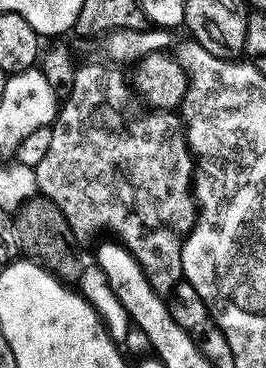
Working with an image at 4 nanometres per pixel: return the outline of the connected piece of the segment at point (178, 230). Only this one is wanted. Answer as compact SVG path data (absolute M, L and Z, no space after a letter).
M111 62L106 63L80 63L76 67L75 77L73 78L73 90L62 101L55 122L50 127L53 138L49 141L49 150L45 153L45 158L41 158L39 165L34 168L37 186L39 187L39 192L49 197L59 207L61 214L65 214L76 241L83 242L86 236L91 236L94 232L112 232L115 235L112 237L133 254L133 258L141 266L143 273L147 275L149 286L153 286L153 290L158 296L167 298L170 297L171 291L183 280L183 267L181 266L183 240L191 233L191 227L195 224L197 205L193 195L193 157L191 149L187 146L187 134L183 131L183 121L174 111L151 110L146 113L148 116L139 116L136 120L131 121L127 121L123 117L123 112L119 109L123 104L123 100L119 96L125 95L127 88L129 92L129 80L128 77L127 80L123 77L123 72L119 69L122 67L116 66Z

